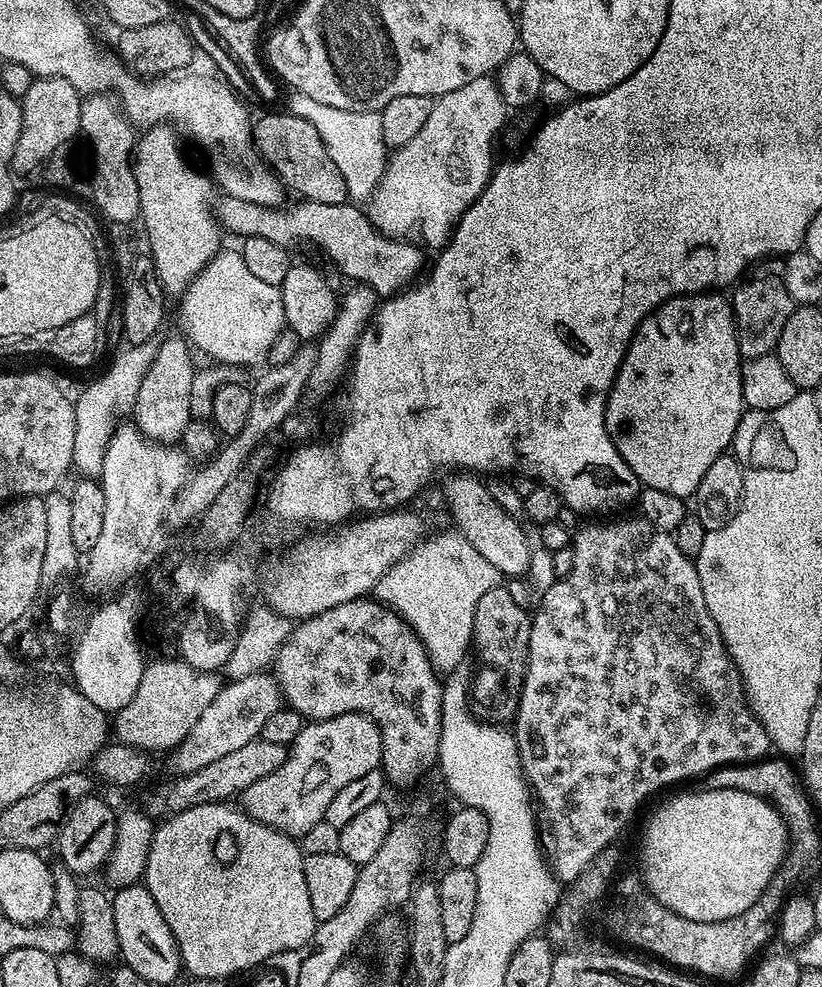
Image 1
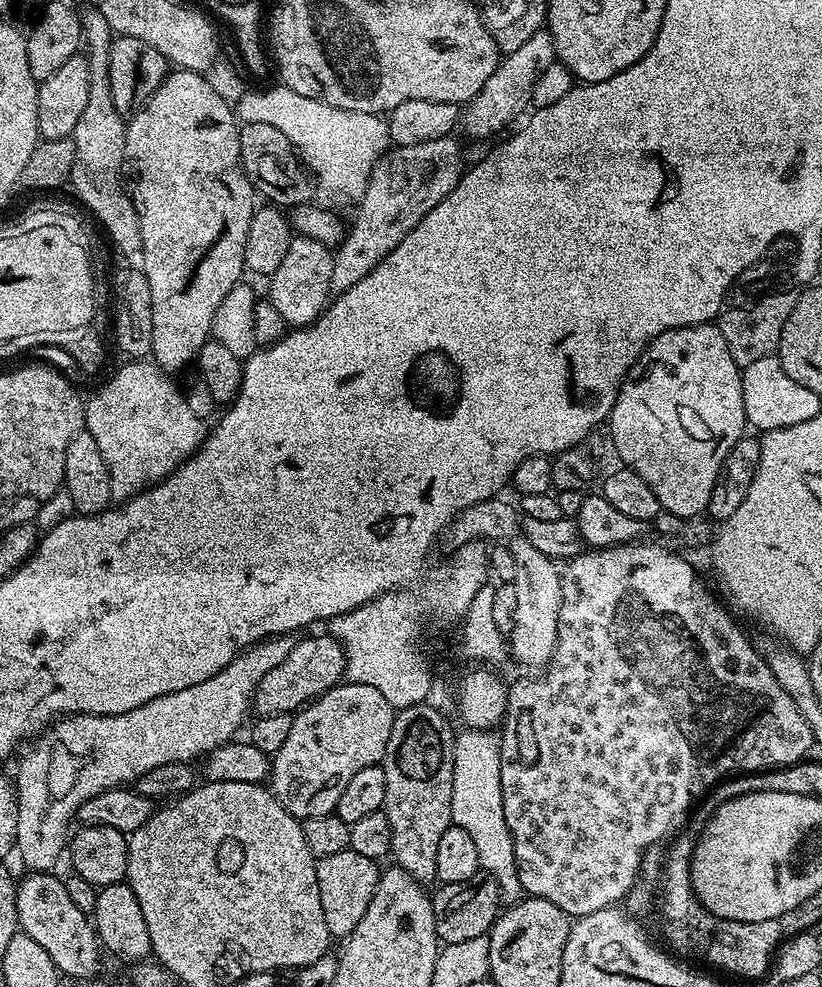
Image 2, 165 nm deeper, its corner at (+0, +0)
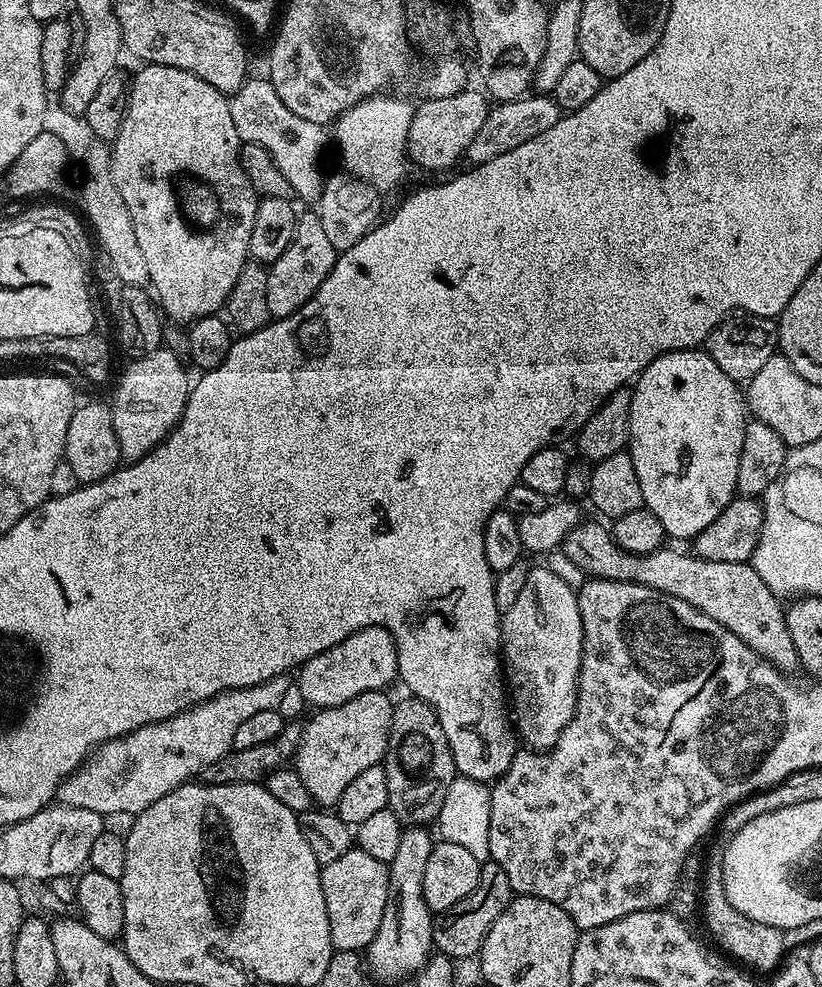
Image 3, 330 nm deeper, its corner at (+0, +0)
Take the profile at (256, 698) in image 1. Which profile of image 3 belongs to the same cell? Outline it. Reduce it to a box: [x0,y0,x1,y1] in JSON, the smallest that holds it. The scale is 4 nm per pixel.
[300,624,400,709]

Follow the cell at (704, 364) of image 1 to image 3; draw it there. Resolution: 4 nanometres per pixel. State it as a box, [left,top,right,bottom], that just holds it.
[626,348,746,541]

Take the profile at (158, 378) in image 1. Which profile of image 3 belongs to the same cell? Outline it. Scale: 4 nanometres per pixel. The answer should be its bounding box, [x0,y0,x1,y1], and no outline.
[110,64,258,326]

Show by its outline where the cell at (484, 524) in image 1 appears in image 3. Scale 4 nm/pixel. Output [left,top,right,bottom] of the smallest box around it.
[500,566,584,752]

